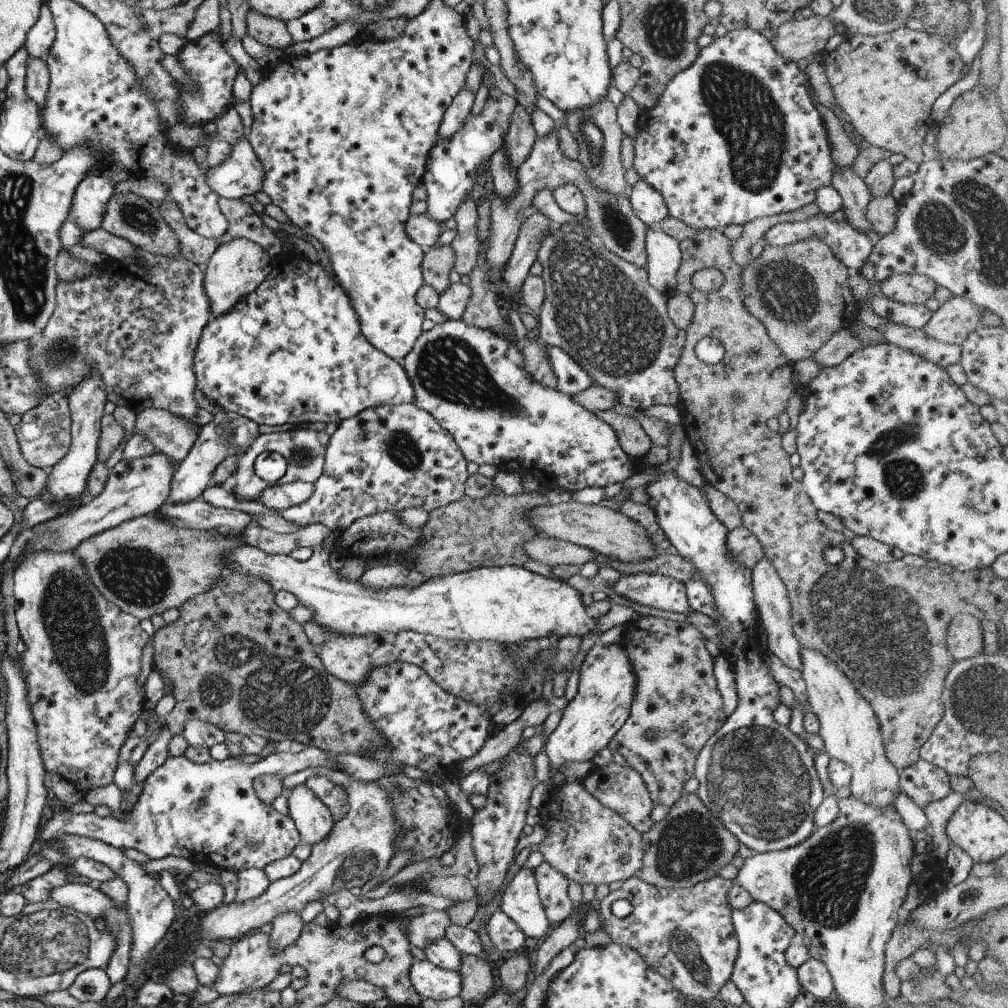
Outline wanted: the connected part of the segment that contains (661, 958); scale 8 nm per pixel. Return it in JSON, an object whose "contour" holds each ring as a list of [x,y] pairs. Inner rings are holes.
{"contour":[[[633,875],[623,881],[621,886],[609,892],[598,902],[597,914],[601,918],[602,929],[611,939],[611,943],[628,947],[640,960],[683,997],[693,996],[694,1000],[713,999],[720,989],[728,982],[730,973],[737,959],[738,941],[731,923],[732,910],[727,903],[727,892],[734,884],[732,880],[723,880],[719,875],[710,880],[699,882],[694,886],[681,889],[665,889],[642,882]],[[625,899],[631,905],[631,912],[625,918],[615,918],[611,914],[611,904],[616,900]]]}

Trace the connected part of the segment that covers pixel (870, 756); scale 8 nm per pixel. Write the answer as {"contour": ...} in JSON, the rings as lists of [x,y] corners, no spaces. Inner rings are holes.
{"contour":[[[801,646],[800,662],[800,678],[805,688],[802,698],[805,698],[808,710],[819,722],[818,736],[827,757],[839,760],[849,768],[850,796],[862,804],[879,809],[893,806],[900,792],[899,771],[884,756],[878,721],[870,705],[857,693],[846,676],[817,650]]]}

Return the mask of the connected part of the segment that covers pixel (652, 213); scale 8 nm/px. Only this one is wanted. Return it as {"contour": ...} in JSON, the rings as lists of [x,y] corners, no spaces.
{"contour":[[[639,179],[630,189],[631,194],[627,198],[631,211],[643,225],[656,225],[668,216],[662,197],[649,184]]]}

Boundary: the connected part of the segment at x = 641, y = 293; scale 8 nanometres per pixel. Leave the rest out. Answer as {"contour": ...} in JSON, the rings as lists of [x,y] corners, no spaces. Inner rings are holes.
{"contour":[[[553,226],[553,230],[549,235],[544,237],[539,249],[536,251],[536,259],[541,262],[543,271],[540,278],[544,283],[544,300],[540,305],[539,318],[536,324],[539,324],[539,337],[544,344],[558,347],[564,351],[588,376],[594,385],[605,388],[616,397],[616,402],[627,408],[633,408],[634,411],[642,411],[655,405],[671,405],[677,406],[679,403],[678,389],[672,376],[673,368],[679,361],[682,347],[684,344],[684,330],[676,328],[672,321],[666,314],[666,300],[667,296],[663,296],[657,290],[654,290],[647,281],[646,273],[641,268],[636,268],[630,263],[618,258],[609,250],[606,250],[600,242],[595,239],[583,238],[579,234],[569,232],[567,234],[561,233]]]}

